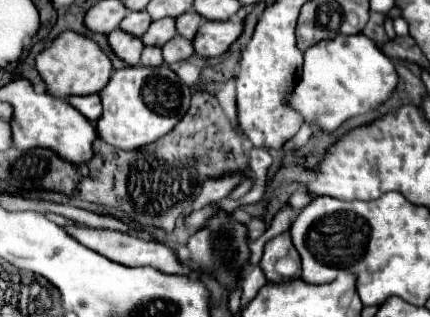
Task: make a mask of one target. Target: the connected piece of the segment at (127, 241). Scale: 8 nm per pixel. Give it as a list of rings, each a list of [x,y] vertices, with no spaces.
[[[67,225],[63,229],[73,239],[77,239],[81,245],[85,245],[85,247],[101,253],[103,257],[107,257],[111,261],[117,261],[121,265],[129,265],[129,267],[149,265],[149,267],[155,267],[155,269],[159,269],[163,273],[179,273],[179,275],[187,275],[189,271],[197,269],[195,265],[187,267],[187,265],[179,263],[177,255],[169,247],[165,247],[165,245],[161,245],[157,241],[145,241],[145,239],[139,239],[135,235],[129,235],[129,233],[121,233],[121,231],[113,231],[113,229],[93,229],[93,227],[85,227],[85,225]]]

